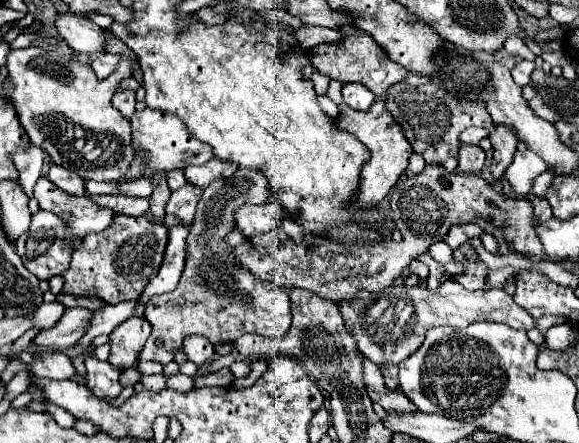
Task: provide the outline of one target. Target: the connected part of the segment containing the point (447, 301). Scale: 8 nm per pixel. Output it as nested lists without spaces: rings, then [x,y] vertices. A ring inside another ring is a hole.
[[[420,261],[410,263],[410,273],[418,277],[418,285],[406,285],[404,281],[394,283],[386,291],[378,291],[374,295],[358,295],[354,303],[342,303],[340,313],[344,317],[346,329],[354,333],[354,325],[360,323],[364,335],[356,339],[360,343],[360,351],[372,363],[402,363],[410,357],[424,341],[424,335],[432,327],[448,325],[448,327],[466,327],[476,321],[496,321],[506,323],[514,329],[534,329],[536,319],[530,317],[522,307],[514,303],[514,299],[506,291],[468,291],[456,281],[442,283],[436,291],[422,287],[422,281],[428,277],[428,267]]]

